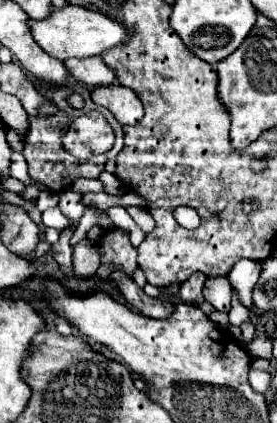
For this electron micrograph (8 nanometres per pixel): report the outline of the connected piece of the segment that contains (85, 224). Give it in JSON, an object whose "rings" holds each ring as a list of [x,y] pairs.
{"rings":[[[85,207],[85,213],[83,213],[83,217],[81,217],[81,221],[79,221],[79,225],[77,225],[73,237],[71,237],[71,245],[75,245],[77,241],[85,239],[85,233],[87,233],[91,227],[99,225],[101,217],[105,217],[105,215],[107,215],[107,213],[101,211],[101,209],[97,209],[97,207]]]}

